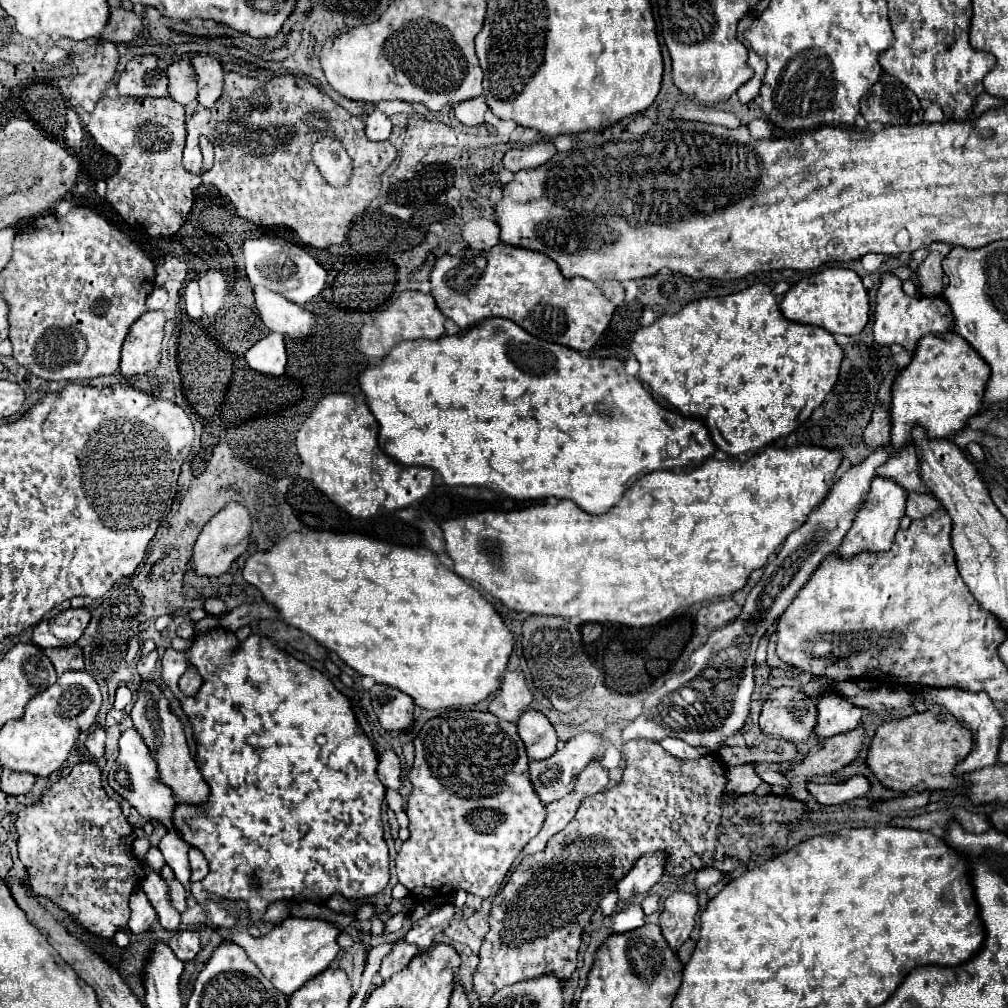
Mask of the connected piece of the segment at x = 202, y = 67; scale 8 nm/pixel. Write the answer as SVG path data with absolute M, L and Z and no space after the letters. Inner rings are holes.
M192 63L198 81L198 103L202 107L212 107L216 97L222 95L222 65L220 63Z

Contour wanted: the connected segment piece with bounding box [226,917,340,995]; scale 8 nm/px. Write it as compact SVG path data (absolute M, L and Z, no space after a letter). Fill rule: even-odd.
M288 917L260 939L254 939L248 931L230 933L226 939L230 943L240 945L246 951L246 955L252 959L252 963L262 971L262 975L266 979L270 979L274 983L274 987L278 991L282 991L284 995L292 995L314 975L318 975L330 967L330 963L336 959L336 955L340 951L340 945L336 941L338 935L340 935L340 929L336 933L334 923L328 923L322 919Z

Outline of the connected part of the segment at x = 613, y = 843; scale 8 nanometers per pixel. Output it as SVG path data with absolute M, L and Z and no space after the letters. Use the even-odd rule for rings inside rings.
M648 739L628 741L624 743L622 751L626 755L626 769L622 775L624 779L606 793L584 799L576 819L568 823L566 829L556 833L544 851L524 857L494 897L488 917L490 933L486 935L480 949L480 965L474 973L474 987L482 1003L502 987L518 983L520 979L532 979L542 973L554 971L556 975L562 975L564 981L568 981L570 973L576 969L576 955L584 925L590 923L590 917L598 909L600 899L612 891L622 877L626 877L626 873L644 853L656 849L656 841L660 841L658 849L664 849L670 855L666 863L668 875L680 877L708 865L722 873L734 873L736 869L750 869L772 859L766 849L768 843L776 843L782 851L788 841L790 825L798 825L802 817L802 803L780 795L758 797L748 793L736 799L736 803L722 803L726 771L716 755L706 755L694 761L680 761L668 755L660 743Z

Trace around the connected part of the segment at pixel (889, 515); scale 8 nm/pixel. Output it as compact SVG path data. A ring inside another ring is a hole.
M874 477L866 501L862 503L860 511L856 513L856 519L854 519L850 531L846 533L842 545L838 547L838 555L848 559L848 557L856 555L858 551L888 551L894 541L894 535L900 527L900 519L904 517L904 511L906 511L906 495L908 493L898 483L892 483L892 479Z

